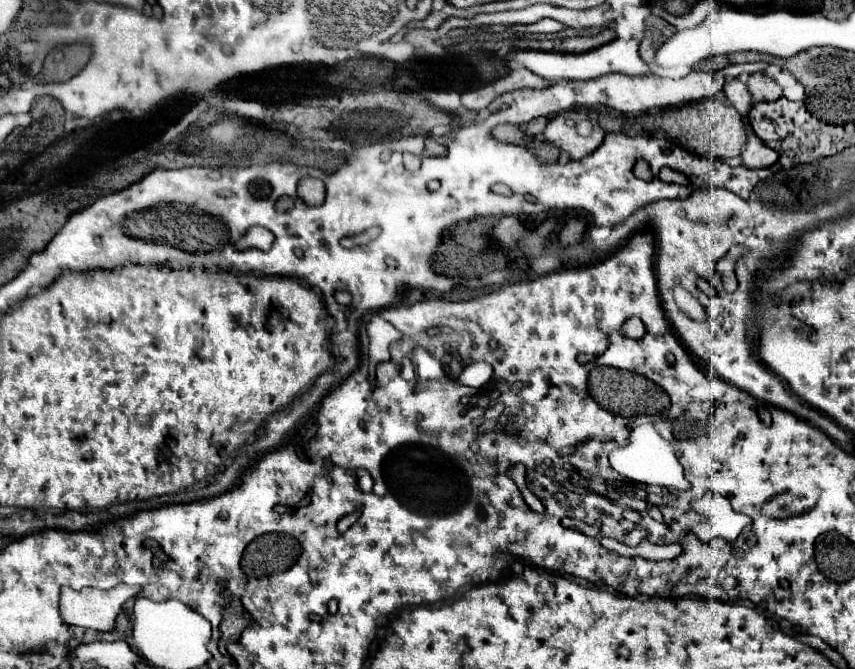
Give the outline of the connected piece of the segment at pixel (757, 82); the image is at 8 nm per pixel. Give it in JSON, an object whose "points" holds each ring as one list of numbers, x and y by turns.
{"points":[[754,73,746,79,748,91,752,93,752,99,758,101,776,101,782,97,782,89,776,81,772,81,770,77,766,77,764,73]]}

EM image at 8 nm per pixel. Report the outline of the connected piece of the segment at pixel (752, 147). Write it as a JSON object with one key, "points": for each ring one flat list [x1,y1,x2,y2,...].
{"points":[[750,135,750,141,746,143,744,151,742,151,742,161,744,167,748,169,762,169,762,167,770,167,778,161,778,153,770,147,766,147,756,135]]}

